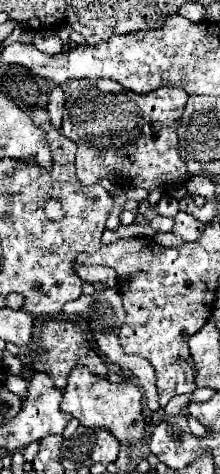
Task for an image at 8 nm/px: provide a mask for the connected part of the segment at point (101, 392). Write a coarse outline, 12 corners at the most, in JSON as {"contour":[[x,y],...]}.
{"contour":[[72,368],[60,410],[136,444],[140,388]]}

